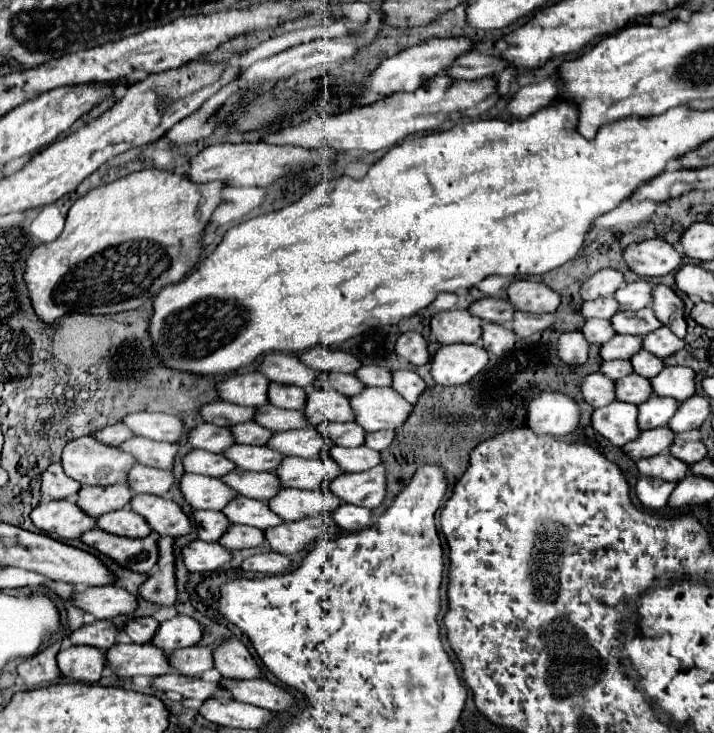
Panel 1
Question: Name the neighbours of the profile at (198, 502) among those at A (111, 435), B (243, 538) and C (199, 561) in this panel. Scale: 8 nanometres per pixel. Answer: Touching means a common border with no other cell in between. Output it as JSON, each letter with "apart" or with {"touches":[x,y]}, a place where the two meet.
{"A":"apart","B":"apart","C":"apart"}

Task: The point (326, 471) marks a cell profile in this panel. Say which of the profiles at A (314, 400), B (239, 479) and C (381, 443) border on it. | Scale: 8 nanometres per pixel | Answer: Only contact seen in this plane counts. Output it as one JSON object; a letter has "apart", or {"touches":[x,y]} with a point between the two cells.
{"A":"apart","B":{"touches":[279,479]},"C":"apart"}

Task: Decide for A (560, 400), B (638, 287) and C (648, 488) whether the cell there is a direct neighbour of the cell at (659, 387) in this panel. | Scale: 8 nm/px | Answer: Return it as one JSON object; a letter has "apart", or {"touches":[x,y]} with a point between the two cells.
{"A":"apart","B":"apart","C":"apart"}

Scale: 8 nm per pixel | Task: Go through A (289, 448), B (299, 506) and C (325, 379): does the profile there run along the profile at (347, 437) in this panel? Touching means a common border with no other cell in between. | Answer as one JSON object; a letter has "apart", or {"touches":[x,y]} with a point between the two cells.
{"A":{"touches":[324,435]},"B":"apart","C":"apart"}

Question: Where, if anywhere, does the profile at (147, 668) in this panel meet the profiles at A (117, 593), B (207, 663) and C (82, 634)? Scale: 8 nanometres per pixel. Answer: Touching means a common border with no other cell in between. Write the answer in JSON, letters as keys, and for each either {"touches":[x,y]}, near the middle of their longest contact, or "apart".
{"A":"apart","B":{"touches":[170,662]},"C":{"touches":[113,645]}}

